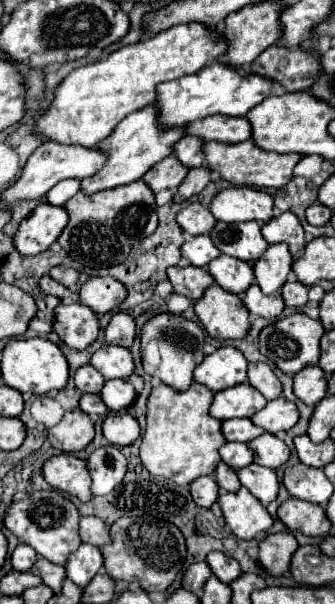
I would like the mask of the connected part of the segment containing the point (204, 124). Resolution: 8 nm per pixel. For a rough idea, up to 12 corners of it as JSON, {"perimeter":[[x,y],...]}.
{"perimeter":[[204,118],[186,134],[228,144],[252,136],[246,118]]}

